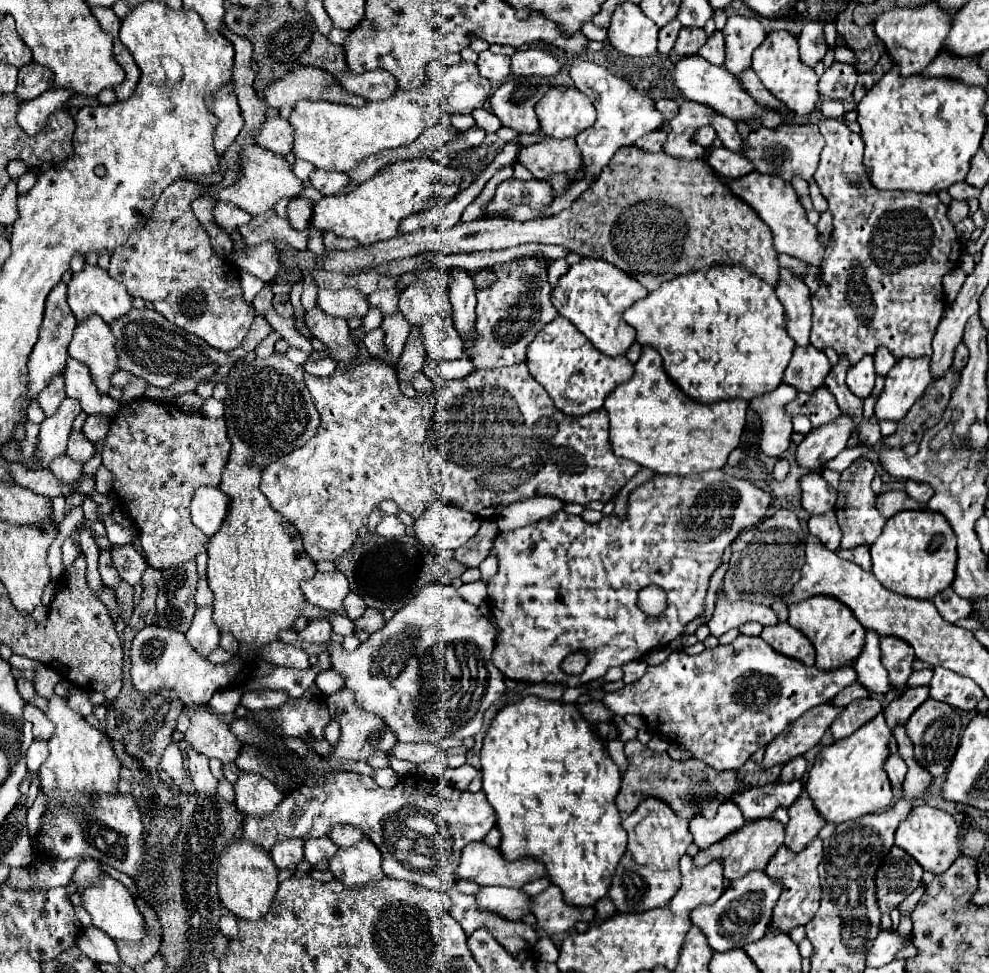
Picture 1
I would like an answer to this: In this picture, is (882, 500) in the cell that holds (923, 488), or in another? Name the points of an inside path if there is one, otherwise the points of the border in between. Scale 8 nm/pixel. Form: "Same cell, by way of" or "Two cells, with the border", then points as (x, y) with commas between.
Two cells, with the border (906, 490), (907, 495), (910, 495), (913, 499), (916, 499), (921, 503), (928, 503)

